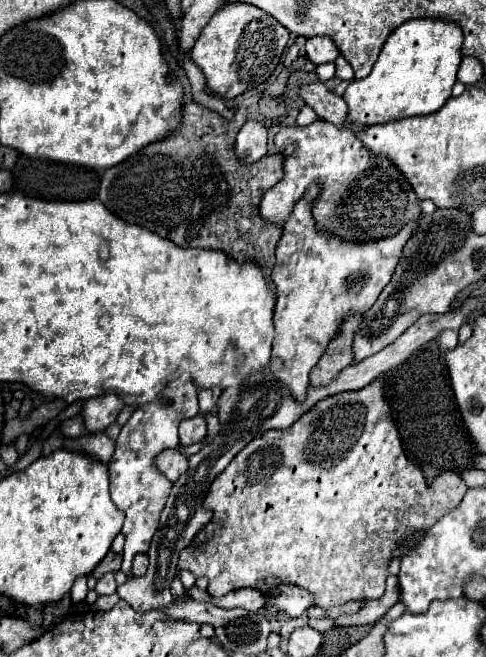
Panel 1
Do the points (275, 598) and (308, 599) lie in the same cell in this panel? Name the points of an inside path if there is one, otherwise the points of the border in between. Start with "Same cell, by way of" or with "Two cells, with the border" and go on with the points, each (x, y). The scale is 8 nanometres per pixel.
Same cell, by way of (292, 603)

